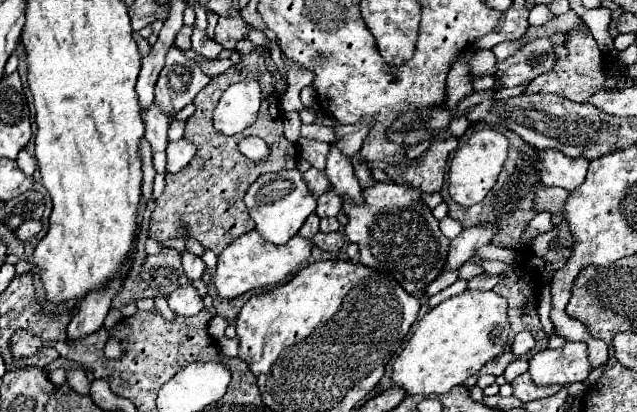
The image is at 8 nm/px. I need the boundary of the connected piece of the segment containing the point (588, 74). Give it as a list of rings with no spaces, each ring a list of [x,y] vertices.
[[[574,28],[570,30],[568,34],[568,42],[566,42],[566,48],[568,48],[568,56],[564,60],[558,60],[554,62],[552,70],[538,76],[530,86],[528,86],[528,92],[536,94],[536,92],[552,92],[552,94],[560,94],[560,96],[566,96],[570,100],[588,100],[594,92],[598,92],[604,84],[604,80],[608,76],[614,74],[612,70],[612,64],[604,60],[602,51],[598,48],[596,40],[592,38],[592,34],[588,30],[580,30],[580,28]]]

